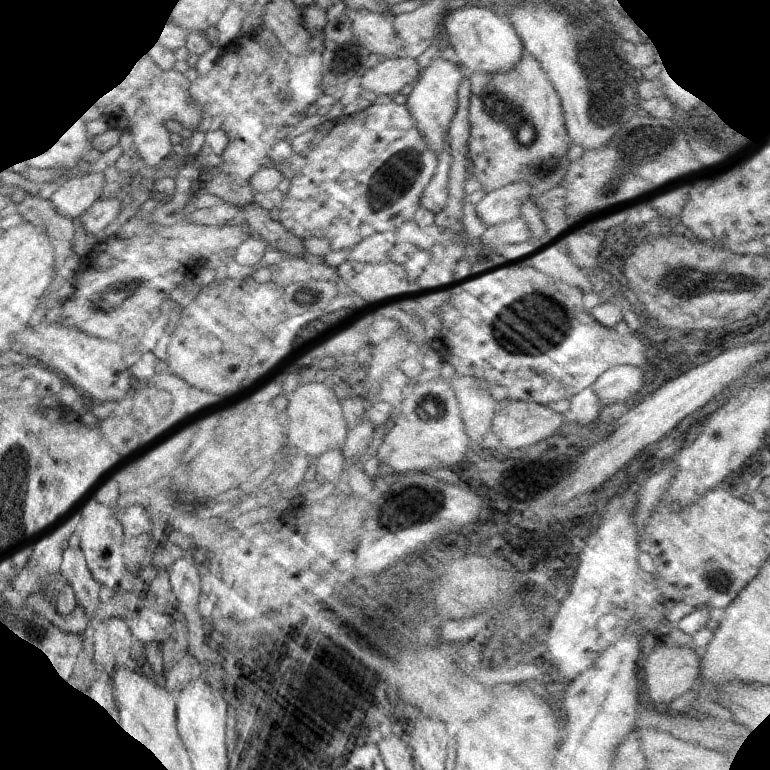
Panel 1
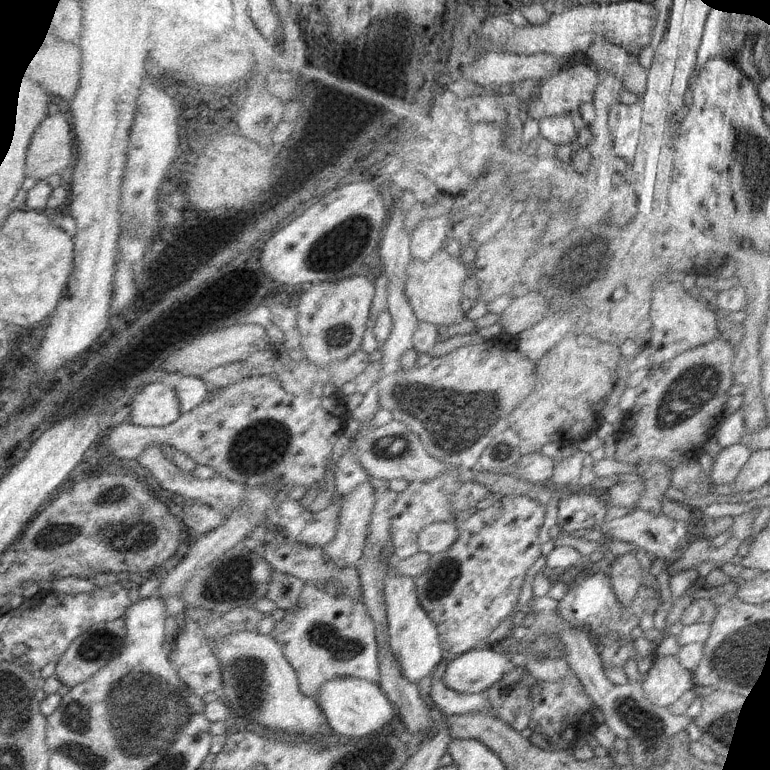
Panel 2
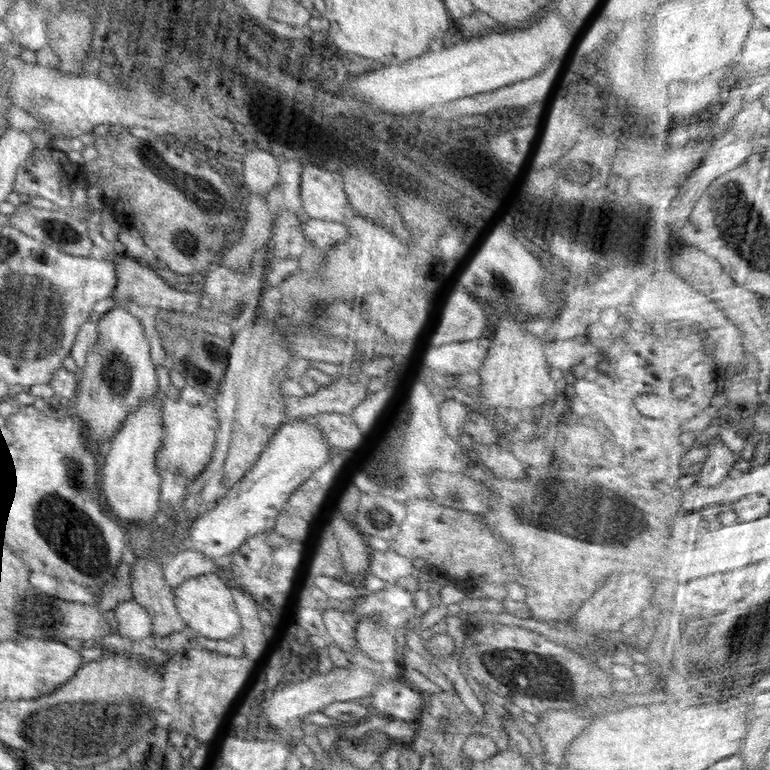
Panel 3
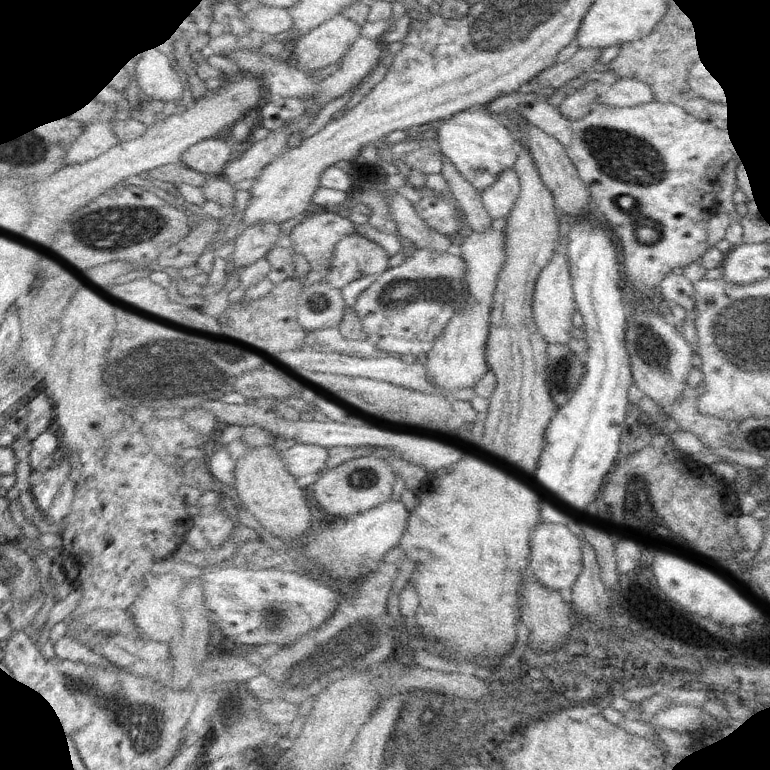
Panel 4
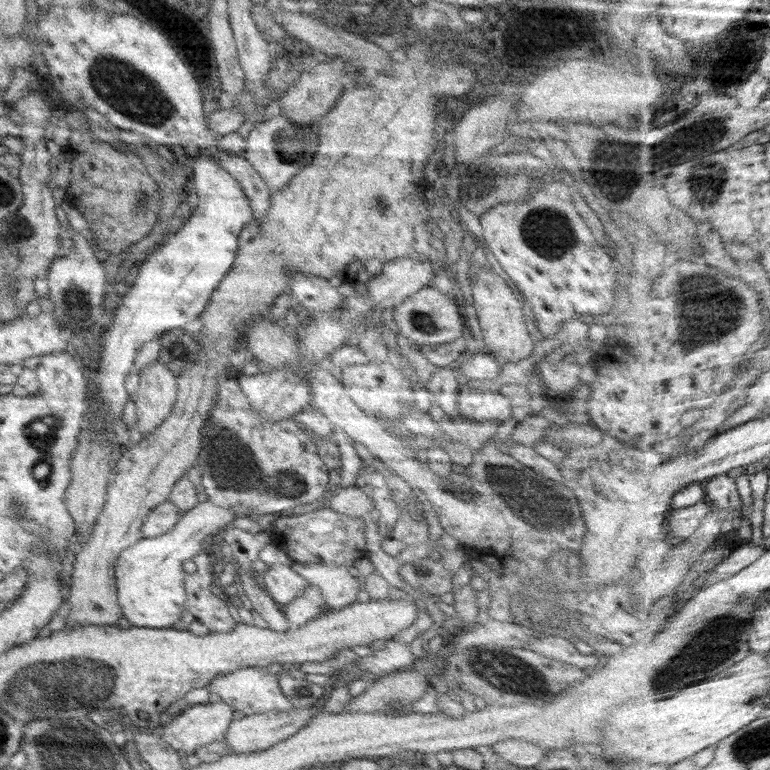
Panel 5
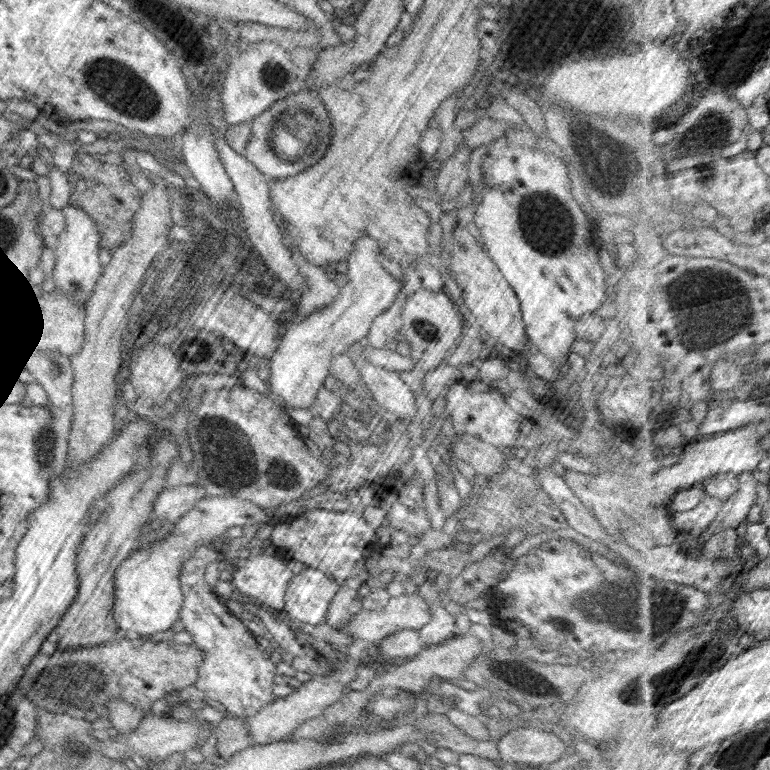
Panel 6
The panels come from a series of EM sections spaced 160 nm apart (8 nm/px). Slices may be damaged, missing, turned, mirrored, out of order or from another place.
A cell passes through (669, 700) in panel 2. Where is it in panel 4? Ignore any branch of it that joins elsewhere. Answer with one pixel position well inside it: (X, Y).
(326, 44)

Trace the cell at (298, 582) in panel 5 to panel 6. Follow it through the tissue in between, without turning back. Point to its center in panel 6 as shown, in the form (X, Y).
(264, 578)

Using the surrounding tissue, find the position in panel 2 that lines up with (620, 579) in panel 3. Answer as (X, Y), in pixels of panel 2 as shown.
(642, 271)

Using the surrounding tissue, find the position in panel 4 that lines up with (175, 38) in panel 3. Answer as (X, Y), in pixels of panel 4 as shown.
(740, 628)

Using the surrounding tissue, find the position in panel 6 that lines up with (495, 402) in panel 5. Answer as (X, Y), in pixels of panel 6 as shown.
(495, 402)

